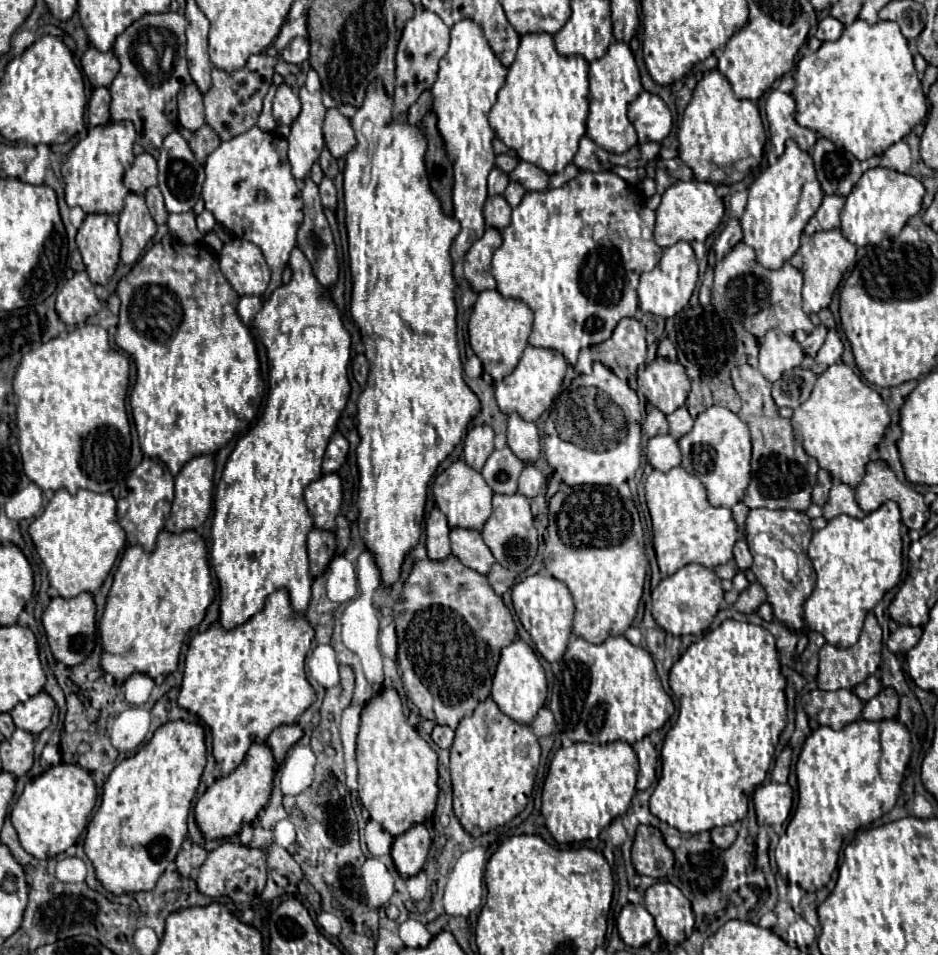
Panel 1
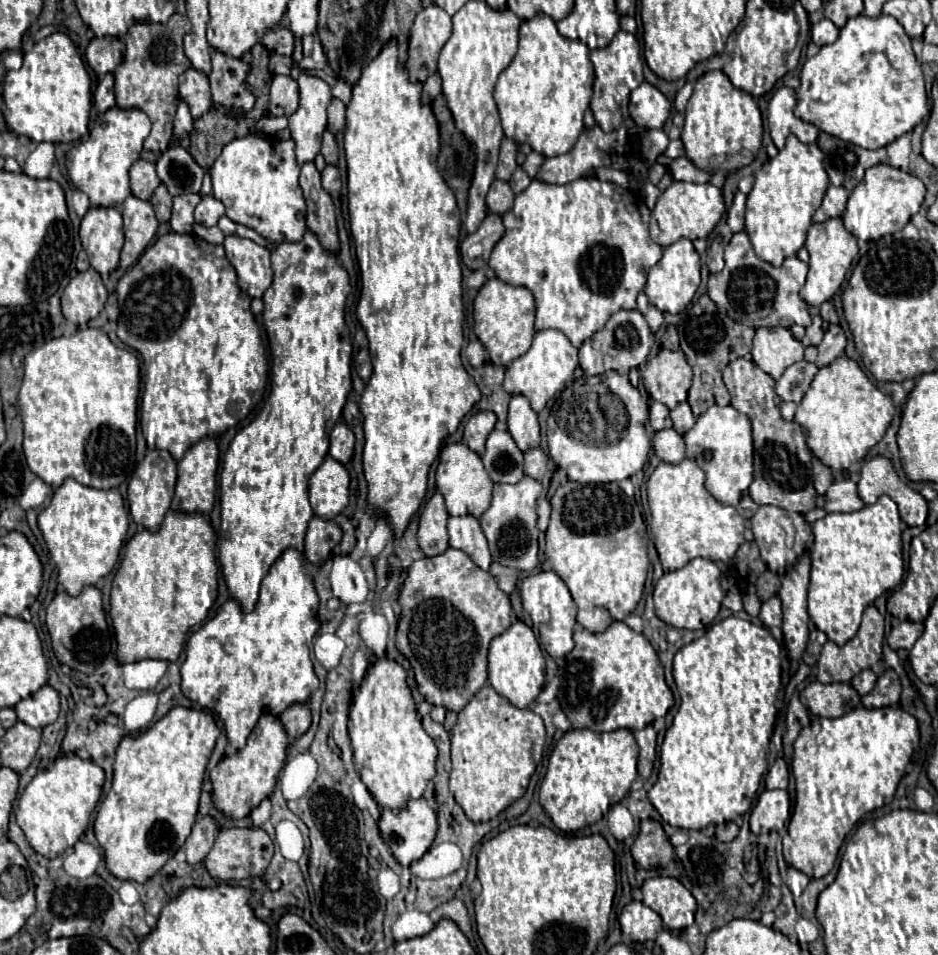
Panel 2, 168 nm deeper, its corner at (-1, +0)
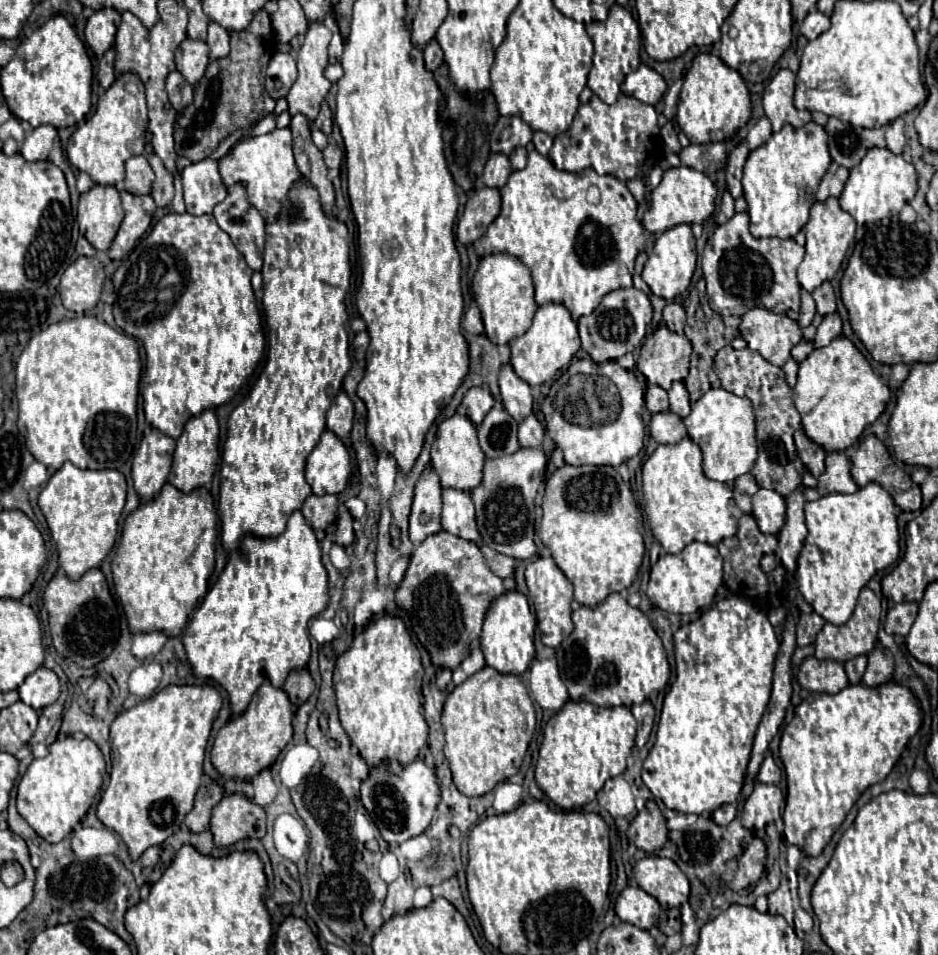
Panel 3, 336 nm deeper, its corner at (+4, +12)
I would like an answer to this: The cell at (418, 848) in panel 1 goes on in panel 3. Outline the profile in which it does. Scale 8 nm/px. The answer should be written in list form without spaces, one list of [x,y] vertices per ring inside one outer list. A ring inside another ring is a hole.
[[[414,759],[412,763],[408,765],[400,765],[398,761],[384,761],[376,767],[370,769],[370,775],[362,781],[362,787],[360,787],[360,793],[362,793],[362,803],[364,807],[368,809],[370,817],[374,819],[376,827],[380,829],[382,837],[388,841],[388,843],[402,843],[410,837],[416,837],[420,833],[424,833],[432,821],[432,815],[440,803],[440,785],[438,785],[438,777],[436,777],[436,769],[426,765],[424,759]]]

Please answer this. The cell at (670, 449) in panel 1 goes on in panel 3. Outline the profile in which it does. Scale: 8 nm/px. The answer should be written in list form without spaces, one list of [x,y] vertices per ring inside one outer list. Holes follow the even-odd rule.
[[[664,411],[664,413],[652,415],[650,435],[654,437],[656,443],[670,445],[686,437],[686,427],[678,415],[674,415],[672,411]]]

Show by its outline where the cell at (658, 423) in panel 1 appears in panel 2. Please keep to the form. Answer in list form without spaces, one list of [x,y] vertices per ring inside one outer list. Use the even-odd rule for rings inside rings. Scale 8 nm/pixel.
[[[653,403],[651,405],[651,427],[655,431],[661,431],[661,429],[667,429],[671,427],[671,417],[669,417],[669,409],[663,405],[663,403]]]

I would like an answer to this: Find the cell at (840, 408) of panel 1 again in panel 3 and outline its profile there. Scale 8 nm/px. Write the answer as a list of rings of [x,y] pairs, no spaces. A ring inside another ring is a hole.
[[[846,337],[832,339],[830,345],[814,349],[800,363],[794,405],[802,417],[806,435],[826,451],[844,451],[854,445],[862,431],[886,409],[888,399],[890,389],[886,383],[872,371],[868,359]]]

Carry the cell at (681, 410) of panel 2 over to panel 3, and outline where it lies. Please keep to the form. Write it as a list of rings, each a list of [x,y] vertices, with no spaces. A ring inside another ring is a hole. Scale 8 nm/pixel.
[[[682,381],[672,383],[672,389],[668,391],[670,397],[670,411],[674,411],[680,417],[688,417],[690,413],[690,401],[688,401],[688,391]]]

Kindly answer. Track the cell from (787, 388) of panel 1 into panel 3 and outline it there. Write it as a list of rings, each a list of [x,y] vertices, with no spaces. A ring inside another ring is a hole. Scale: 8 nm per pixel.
[[[802,339],[794,349],[792,349],[792,357],[800,363],[802,359],[806,359],[806,355],[810,355],[810,351],[814,349],[814,343],[812,341],[806,341],[806,339]]]

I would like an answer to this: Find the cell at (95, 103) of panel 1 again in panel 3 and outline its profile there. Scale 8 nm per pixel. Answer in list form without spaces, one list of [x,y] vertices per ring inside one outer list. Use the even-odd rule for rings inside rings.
[[[108,49],[104,53],[104,57],[100,59],[100,63],[98,63],[98,81],[100,81],[100,85],[104,89],[108,89],[114,83],[114,79],[116,79],[116,73],[114,73],[114,57],[116,57],[116,51],[114,49]]]

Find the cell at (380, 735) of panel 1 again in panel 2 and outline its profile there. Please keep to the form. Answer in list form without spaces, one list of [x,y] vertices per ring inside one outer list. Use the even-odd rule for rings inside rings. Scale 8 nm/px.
[[[377,659],[357,691],[349,709],[349,737],[353,757],[359,765],[361,781],[373,795],[381,809],[399,813],[411,799],[425,795],[427,783],[435,777],[437,747],[435,741],[421,727],[411,691],[407,687],[405,669],[385,659]]]

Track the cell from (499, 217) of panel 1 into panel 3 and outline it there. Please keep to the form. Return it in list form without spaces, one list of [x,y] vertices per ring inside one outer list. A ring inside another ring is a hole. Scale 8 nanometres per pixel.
[[[492,153],[490,159],[486,161],[486,167],[484,167],[484,183],[488,187],[504,187],[506,185],[506,179],[510,177],[512,173],[512,165],[510,165],[510,159],[508,155],[504,153]]]

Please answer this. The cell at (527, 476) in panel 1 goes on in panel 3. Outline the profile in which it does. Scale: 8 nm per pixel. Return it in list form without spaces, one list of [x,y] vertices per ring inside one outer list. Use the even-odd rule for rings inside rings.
[[[532,413],[520,423],[518,441],[522,447],[540,447],[542,439],[544,439],[544,427],[538,421],[538,417]]]

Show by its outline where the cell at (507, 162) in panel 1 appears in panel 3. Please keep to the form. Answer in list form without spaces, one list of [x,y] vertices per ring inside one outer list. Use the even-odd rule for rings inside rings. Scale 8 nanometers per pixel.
[[[536,131],[532,143],[534,143],[534,147],[536,147],[536,151],[538,151],[540,155],[548,155],[548,151],[552,149],[554,139],[552,139],[548,133],[544,133],[544,131]]]

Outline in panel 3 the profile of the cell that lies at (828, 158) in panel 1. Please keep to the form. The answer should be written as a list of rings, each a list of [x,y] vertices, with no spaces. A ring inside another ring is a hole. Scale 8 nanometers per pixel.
[[[830,117],[826,131],[830,135],[830,155],[836,163],[842,163],[842,167],[852,169],[856,167],[868,149],[872,147],[886,147],[884,129],[860,129],[852,127],[848,123],[842,123],[836,117]]]

